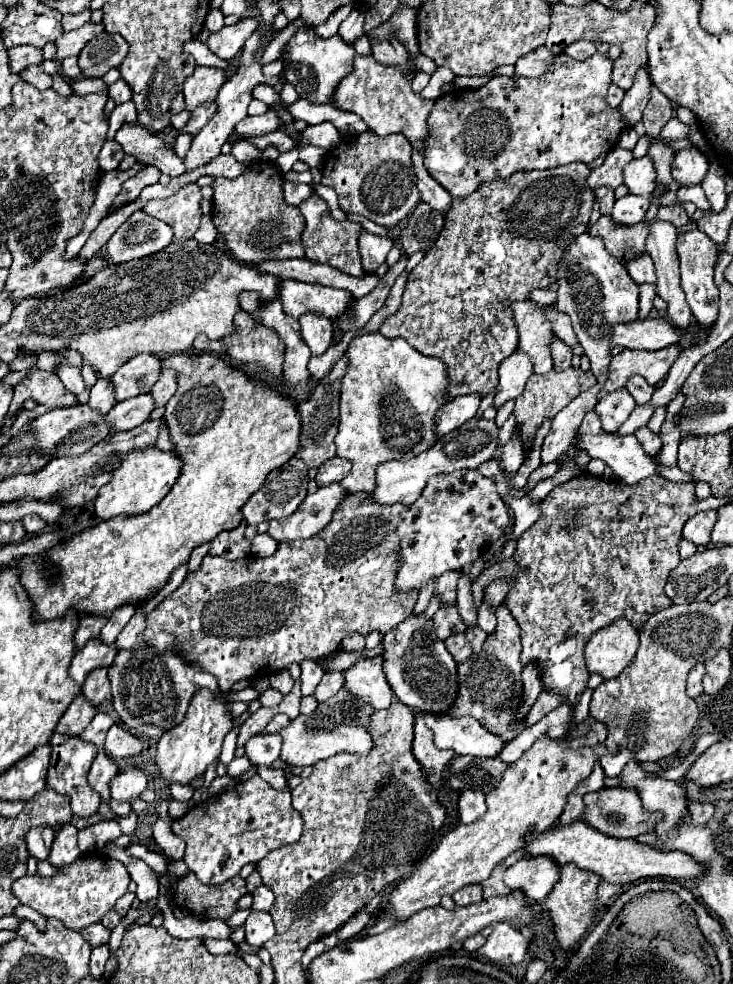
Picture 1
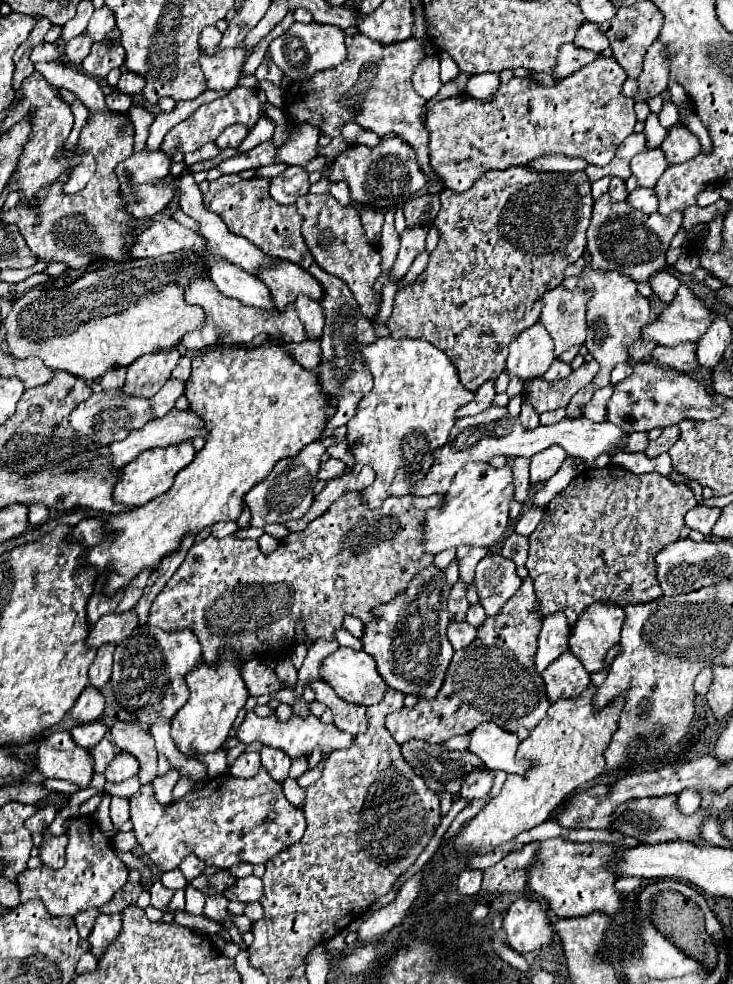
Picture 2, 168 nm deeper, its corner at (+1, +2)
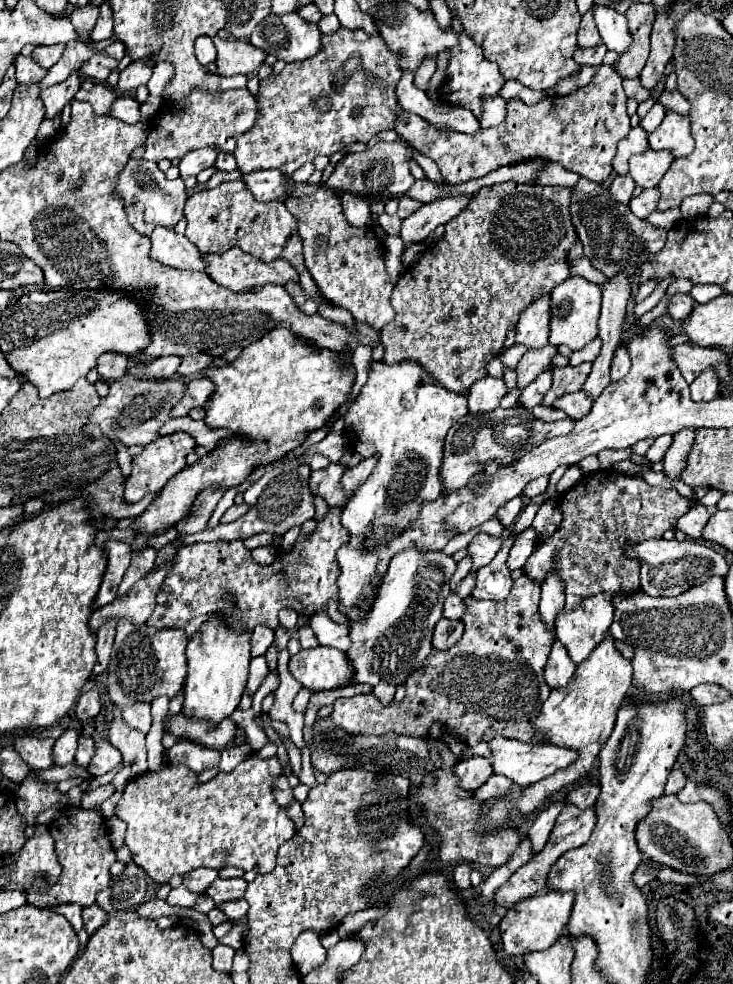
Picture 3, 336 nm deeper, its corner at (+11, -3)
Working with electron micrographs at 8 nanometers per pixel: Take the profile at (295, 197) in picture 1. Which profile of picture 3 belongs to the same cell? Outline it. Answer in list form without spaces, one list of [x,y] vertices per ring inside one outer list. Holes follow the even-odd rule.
[[[258,170],[256,174],[244,174],[244,184],[258,202],[284,202],[290,194],[290,178],[280,170]]]

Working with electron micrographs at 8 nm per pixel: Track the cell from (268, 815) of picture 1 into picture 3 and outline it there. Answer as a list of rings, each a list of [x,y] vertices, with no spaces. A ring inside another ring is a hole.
[[[252,754],[232,772],[220,772],[206,784],[198,784],[196,774],[190,772],[186,766],[172,764],[164,766],[160,772],[148,772],[140,778],[132,778],[116,806],[116,816],[128,824],[126,846],[130,848],[134,862],[144,868],[148,876],[158,884],[166,884],[170,876],[186,874],[196,868],[222,870],[226,866],[236,866],[242,870],[254,870],[256,874],[272,872],[276,866],[278,848],[296,834],[294,822],[286,816],[284,808],[276,804],[270,792],[272,778],[280,772],[282,768],[276,756],[260,760]]]

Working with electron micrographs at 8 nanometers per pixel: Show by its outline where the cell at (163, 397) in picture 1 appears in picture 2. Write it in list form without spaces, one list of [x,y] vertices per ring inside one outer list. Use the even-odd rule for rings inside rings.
[[[182,357],[180,363],[178,363],[178,367],[172,371],[172,377],[174,379],[188,379],[190,377],[190,369],[192,369],[190,363],[192,363],[190,357]]]

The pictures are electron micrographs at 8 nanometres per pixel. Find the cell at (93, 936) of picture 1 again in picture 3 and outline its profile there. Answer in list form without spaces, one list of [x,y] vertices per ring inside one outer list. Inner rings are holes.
[[[62,904],[62,906],[52,906],[52,908],[58,910],[58,912],[72,924],[72,928],[74,928],[76,932],[82,930],[82,916],[80,916],[82,908],[80,908],[78,904]]]

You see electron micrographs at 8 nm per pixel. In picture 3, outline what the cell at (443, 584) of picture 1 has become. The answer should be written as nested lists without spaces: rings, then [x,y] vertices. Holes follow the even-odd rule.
[[[484,532],[476,534],[472,538],[472,542],[468,544],[468,548],[466,548],[468,556],[472,558],[472,570],[470,572],[476,572],[480,566],[492,562],[492,558],[500,550],[500,546],[502,546],[500,538],[492,538],[492,536],[484,534]]]

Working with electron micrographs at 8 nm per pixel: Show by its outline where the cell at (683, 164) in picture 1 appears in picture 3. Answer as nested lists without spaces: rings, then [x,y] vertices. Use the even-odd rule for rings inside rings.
[[[668,112],[662,124],[648,134],[648,144],[652,150],[668,150],[674,158],[682,158],[692,154],[694,140],[690,136],[690,120],[688,116]]]

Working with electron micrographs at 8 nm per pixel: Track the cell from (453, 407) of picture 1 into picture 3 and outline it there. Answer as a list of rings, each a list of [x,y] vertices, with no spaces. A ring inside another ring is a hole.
[[[484,376],[472,384],[468,390],[468,410],[470,414],[484,414],[496,410],[500,398],[506,394],[504,380],[496,380],[492,376]]]

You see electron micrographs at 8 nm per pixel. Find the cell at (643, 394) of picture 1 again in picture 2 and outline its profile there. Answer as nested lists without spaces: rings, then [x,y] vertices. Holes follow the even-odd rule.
[[[626,361],[626,363],[618,363],[612,371],[612,385],[616,385],[618,381],[622,381],[624,377],[628,377],[632,373],[632,363]]]

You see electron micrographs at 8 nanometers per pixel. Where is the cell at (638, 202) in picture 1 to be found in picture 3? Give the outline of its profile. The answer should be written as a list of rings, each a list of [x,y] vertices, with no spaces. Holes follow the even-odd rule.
[[[650,188],[650,190],[642,190],[640,196],[630,200],[630,210],[638,216],[638,218],[648,218],[654,210],[656,210],[656,202],[660,198],[658,188]]]

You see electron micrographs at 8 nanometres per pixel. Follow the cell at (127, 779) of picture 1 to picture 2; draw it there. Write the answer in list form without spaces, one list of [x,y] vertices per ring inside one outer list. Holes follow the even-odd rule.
[[[118,753],[114,757],[114,761],[106,767],[104,775],[112,783],[118,783],[118,781],[124,781],[128,777],[134,777],[134,775],[138,775],[138,761],[130,753]]]

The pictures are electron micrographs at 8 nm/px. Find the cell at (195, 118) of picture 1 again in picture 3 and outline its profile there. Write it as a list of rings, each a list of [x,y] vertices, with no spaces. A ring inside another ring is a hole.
[[[248,88],[224,90],[220,94],[204,94],[204,90],[192,92],[184,102],[172,104],[164,114],[158,114],[150,124],[144,160],[158,162],[162,158],[184,158],[190,150],[204,146],[220,146],[224,152],[234,152],[236,142],[246,134],[256,120],[256,98]]]

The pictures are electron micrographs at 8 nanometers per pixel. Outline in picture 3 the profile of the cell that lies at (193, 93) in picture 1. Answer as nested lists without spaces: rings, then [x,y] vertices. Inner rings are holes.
[[[218,36],[212,38],[218,56],[216,56],[216,66],[218,74],[224,78],[238,76],[238,74],[252,74],[266,58],[262,50],[256,50],[250,42],[244,40],[222,40]]]

